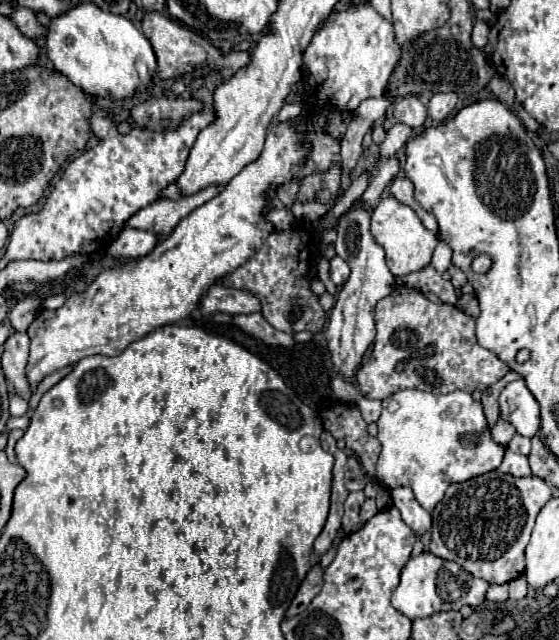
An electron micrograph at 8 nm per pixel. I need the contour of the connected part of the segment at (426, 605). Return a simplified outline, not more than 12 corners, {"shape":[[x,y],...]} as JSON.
{"shape":[[431,551],[411,557],[391,605],[411,621],[485,601],[487,581]]}

